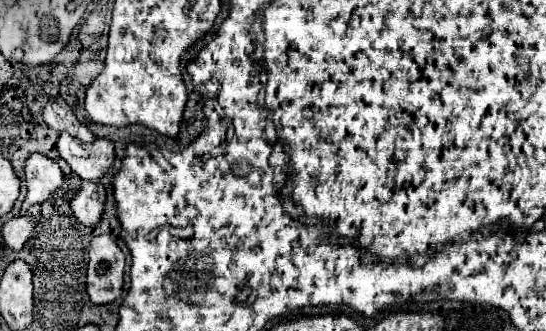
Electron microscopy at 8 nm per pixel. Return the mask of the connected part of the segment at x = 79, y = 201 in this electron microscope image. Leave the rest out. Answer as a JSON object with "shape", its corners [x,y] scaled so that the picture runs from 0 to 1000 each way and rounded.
{"shape":[[[154,550],[150,574],[132,598],[128,628],[143,671],[154,683],[176,683],[187,665],[194,616],[194,574],[187,556]]]}

